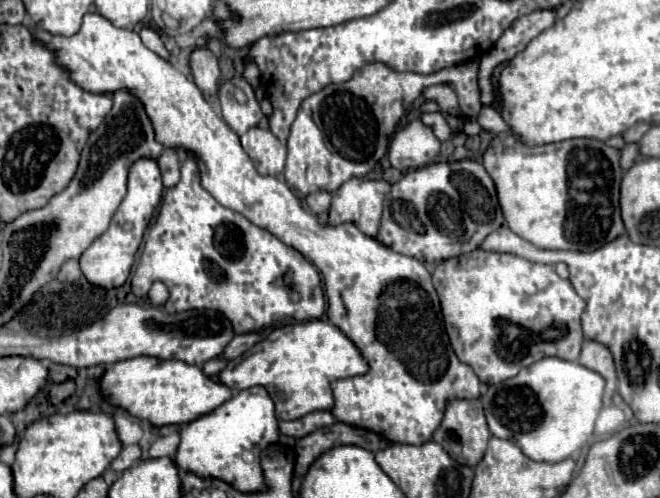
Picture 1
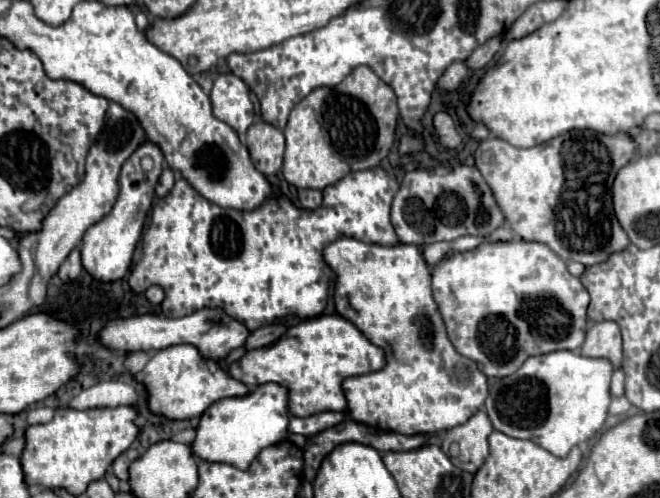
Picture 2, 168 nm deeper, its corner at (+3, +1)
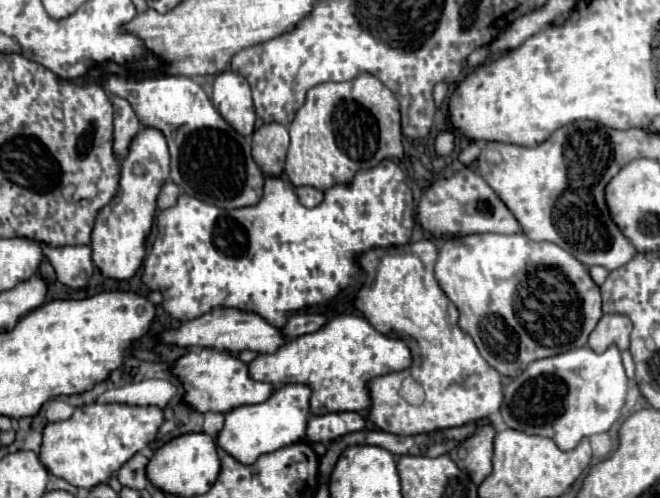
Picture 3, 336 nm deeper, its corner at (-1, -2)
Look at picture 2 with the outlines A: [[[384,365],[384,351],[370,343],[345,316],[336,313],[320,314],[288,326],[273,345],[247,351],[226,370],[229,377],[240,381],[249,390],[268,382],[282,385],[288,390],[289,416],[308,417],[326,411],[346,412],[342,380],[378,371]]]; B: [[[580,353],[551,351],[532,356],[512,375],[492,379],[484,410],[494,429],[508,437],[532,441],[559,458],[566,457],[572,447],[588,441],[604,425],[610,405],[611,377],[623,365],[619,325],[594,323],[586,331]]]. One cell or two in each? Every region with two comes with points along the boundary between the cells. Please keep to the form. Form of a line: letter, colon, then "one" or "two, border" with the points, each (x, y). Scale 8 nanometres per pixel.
A: one
B: two, border (582, 355), (605, 358), (614, 369)

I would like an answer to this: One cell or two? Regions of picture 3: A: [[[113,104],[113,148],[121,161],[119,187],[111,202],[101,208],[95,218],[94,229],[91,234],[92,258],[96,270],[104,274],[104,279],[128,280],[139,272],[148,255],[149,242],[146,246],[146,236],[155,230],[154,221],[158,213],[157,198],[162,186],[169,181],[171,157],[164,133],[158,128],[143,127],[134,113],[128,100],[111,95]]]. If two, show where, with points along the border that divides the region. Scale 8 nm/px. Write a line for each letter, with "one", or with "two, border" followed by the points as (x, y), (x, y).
A: two, border (142, 126), (131, 138), (127, 151), (120, 160)

